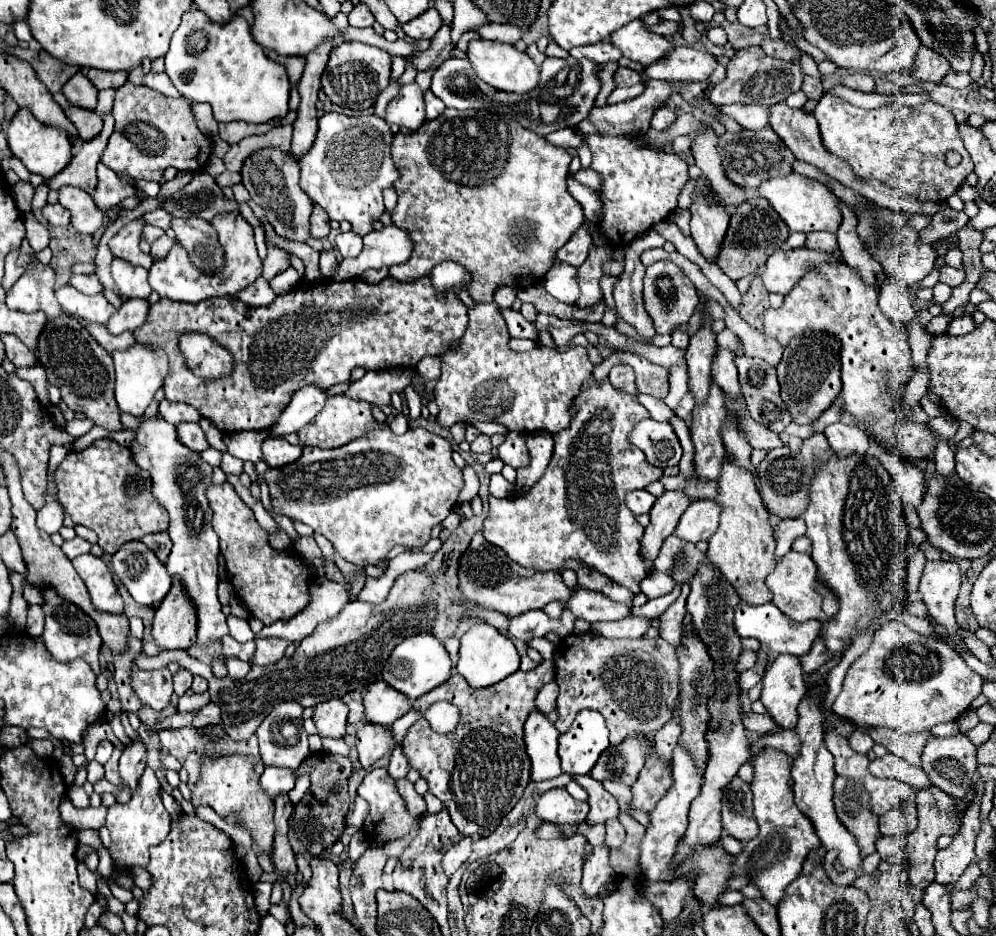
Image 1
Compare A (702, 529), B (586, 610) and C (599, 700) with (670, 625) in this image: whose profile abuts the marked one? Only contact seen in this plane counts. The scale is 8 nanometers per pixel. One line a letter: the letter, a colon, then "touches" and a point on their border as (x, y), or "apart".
A: apart
B: apart
C: touches (667, 642)

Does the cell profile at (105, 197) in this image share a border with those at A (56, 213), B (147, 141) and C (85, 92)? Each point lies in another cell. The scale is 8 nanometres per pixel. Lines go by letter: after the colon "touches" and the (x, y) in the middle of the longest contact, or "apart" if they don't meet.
A: apart
B: touches (108, 167)
C: apart

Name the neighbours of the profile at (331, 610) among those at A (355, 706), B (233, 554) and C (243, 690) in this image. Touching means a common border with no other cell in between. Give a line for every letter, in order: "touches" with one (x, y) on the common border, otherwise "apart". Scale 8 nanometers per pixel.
A: apart
B: touches (300, 611)
C: touches (323, 622)

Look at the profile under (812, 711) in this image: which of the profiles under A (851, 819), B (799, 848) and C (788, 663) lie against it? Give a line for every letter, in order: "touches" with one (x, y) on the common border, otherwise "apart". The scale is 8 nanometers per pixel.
A: touches (841, 822)
B: touches (800, 809)
C: touches (797, 711)

